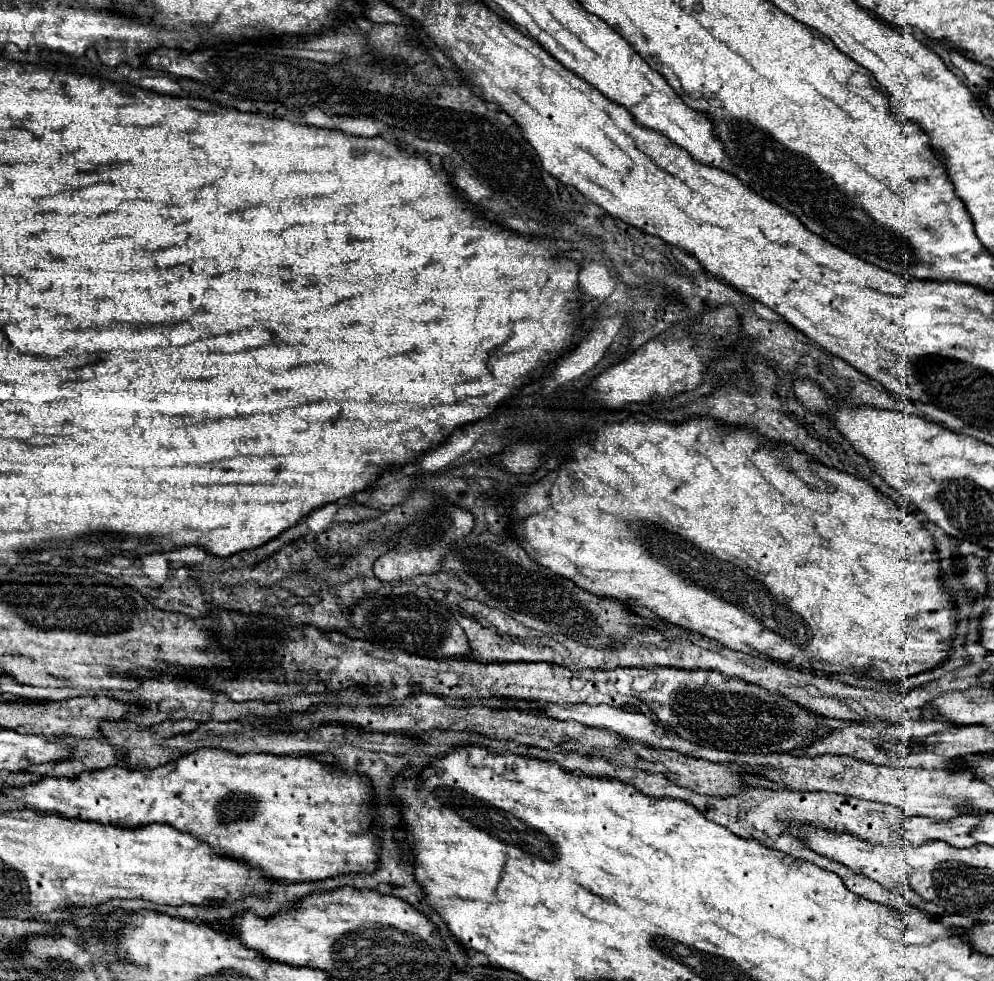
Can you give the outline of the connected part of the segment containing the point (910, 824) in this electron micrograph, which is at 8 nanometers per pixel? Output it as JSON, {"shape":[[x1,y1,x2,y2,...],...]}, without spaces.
{"shape":[[958,814,956,818,948,818,948,820,912,816,912,818,906,818,904,822,900,822,896,832,898,834,906,832,906,840,910,844,922,844,924,840,944,840,952,846,966,848,966,846,976,844,968,836,968,832,972,830,972,824,976,824,976,816,972,816,972,814]]}

